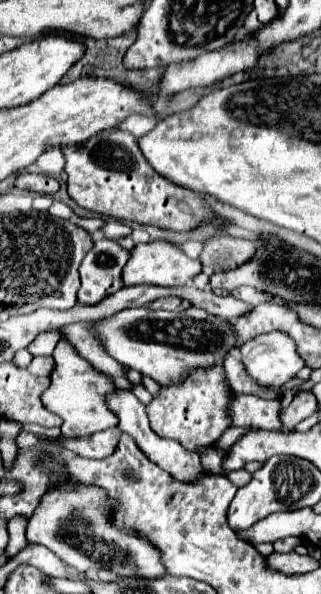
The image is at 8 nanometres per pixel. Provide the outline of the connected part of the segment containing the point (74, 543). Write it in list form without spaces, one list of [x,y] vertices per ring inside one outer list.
[[[63,484],[41,498],[27,524],[27,542],[47,546],[57,558],[61,558],[61,562],[77,572],[107,568],[119,576],[121,572],[145,578],[163,576],[165,568],[159,560],[159,550],[155,550],[139,534],[115,530],[111,524],[111,504],[113,500],[109,500],[109,496],[97,486]]]

